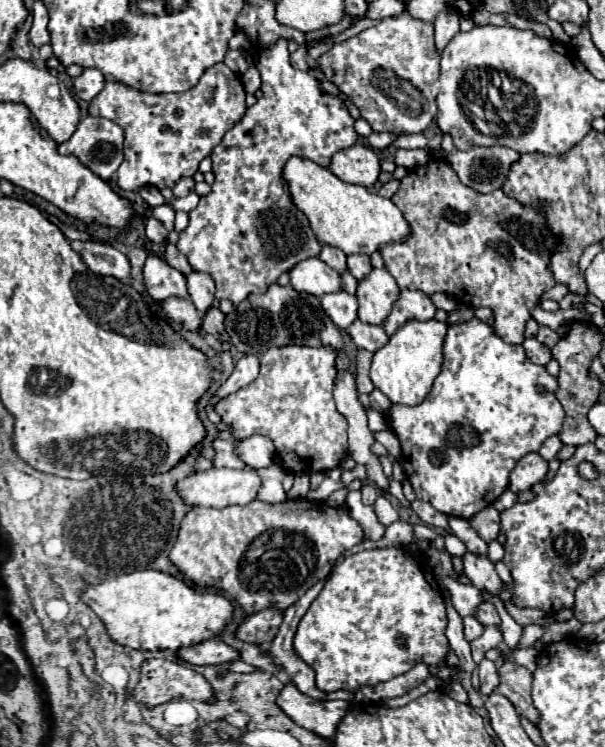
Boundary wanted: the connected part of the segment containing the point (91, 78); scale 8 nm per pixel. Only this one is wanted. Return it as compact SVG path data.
M86 68L76 80L74 80L74 92L78 98L90 102L100 90L104 88L104 74L96 68Z

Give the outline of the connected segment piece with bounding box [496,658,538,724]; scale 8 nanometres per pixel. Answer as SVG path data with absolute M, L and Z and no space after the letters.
M504 658L498 664L498 674L500 686L496 688L496 692L504 694L516 706L516 712L520 716L526 716L530 722L538 724L538 710L532 704L532 672L528 672L514 660Z

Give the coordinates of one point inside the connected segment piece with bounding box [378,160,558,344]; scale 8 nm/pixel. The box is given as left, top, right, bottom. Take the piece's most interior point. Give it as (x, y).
(487, 250)

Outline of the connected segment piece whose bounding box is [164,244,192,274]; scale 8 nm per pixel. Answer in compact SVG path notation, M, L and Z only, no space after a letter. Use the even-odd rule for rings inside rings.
M168 244L168 246L166 246L164 260L166 260L172 268L176 268L178 272L182 272L182 274L190 274L190 272L192 272L188 260L184 258L184 254L180 254L180 250L178 250L174 244Z

